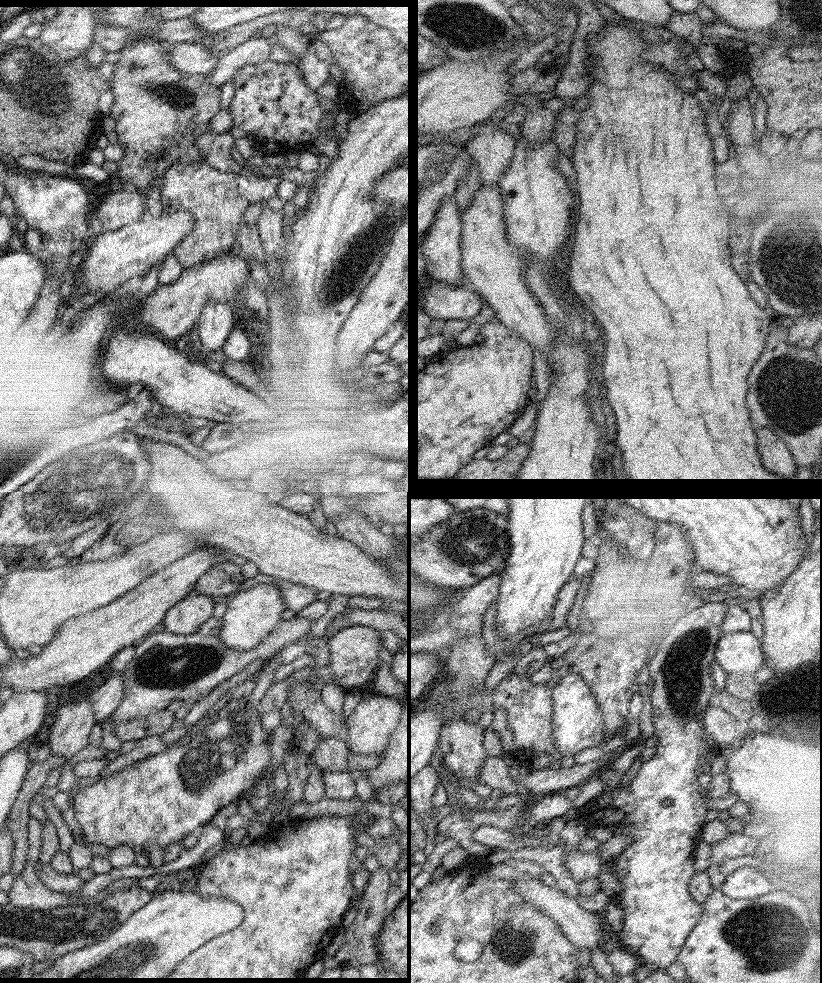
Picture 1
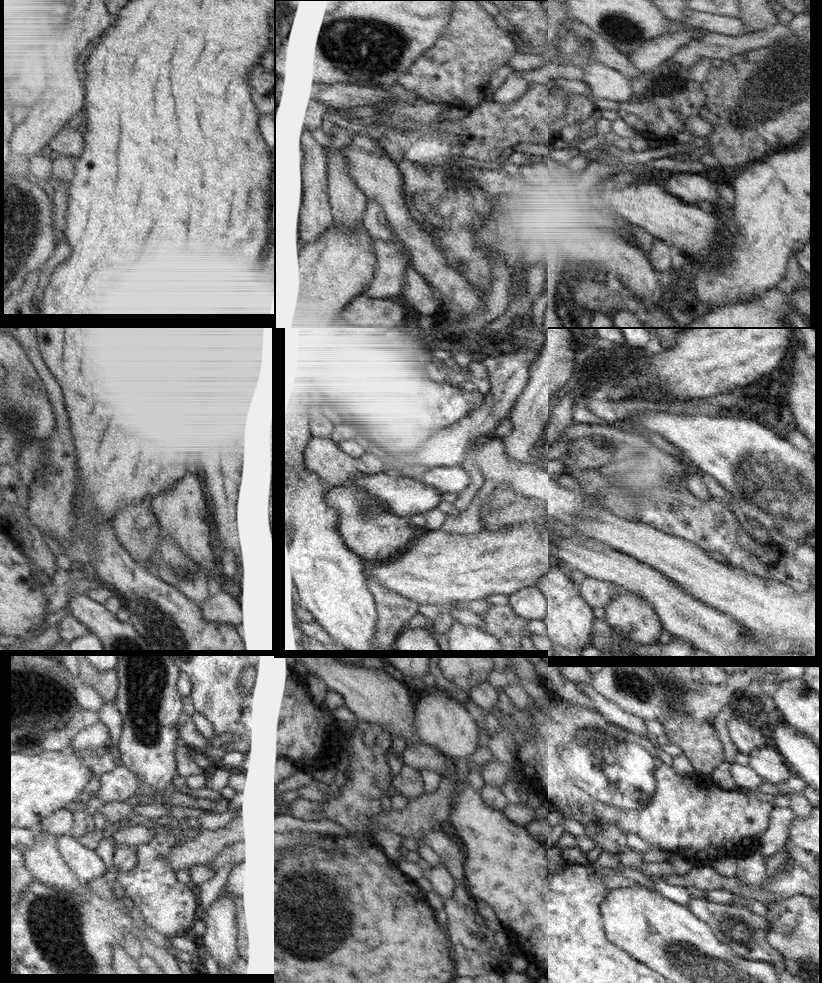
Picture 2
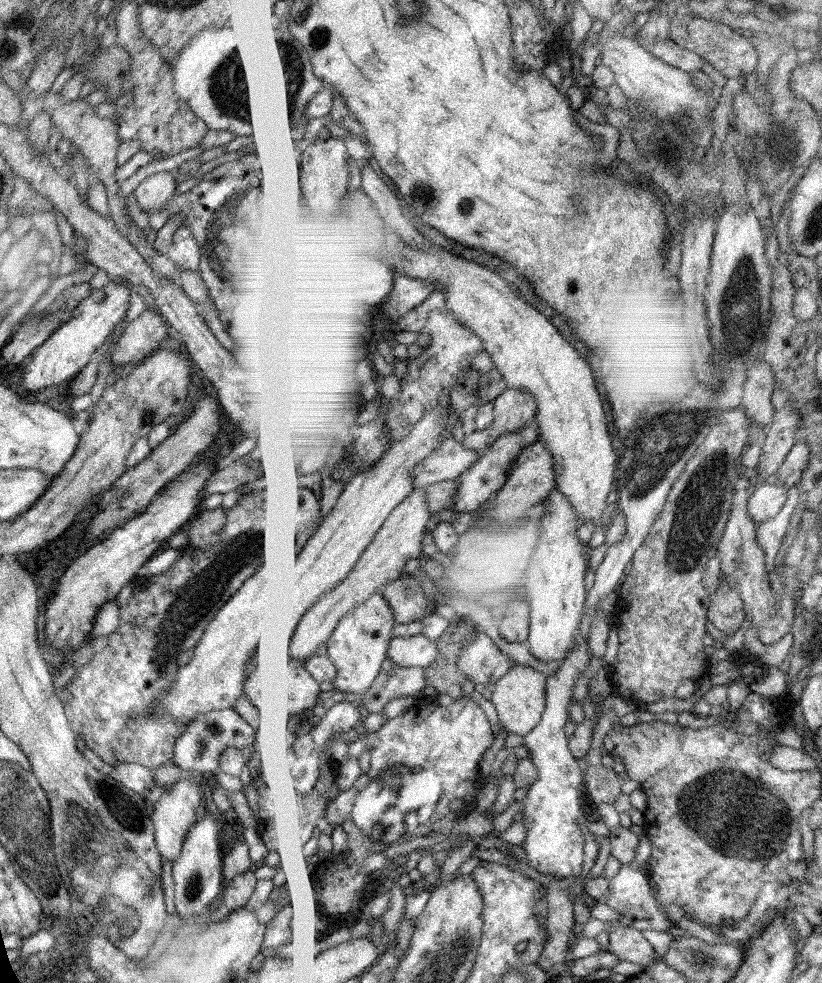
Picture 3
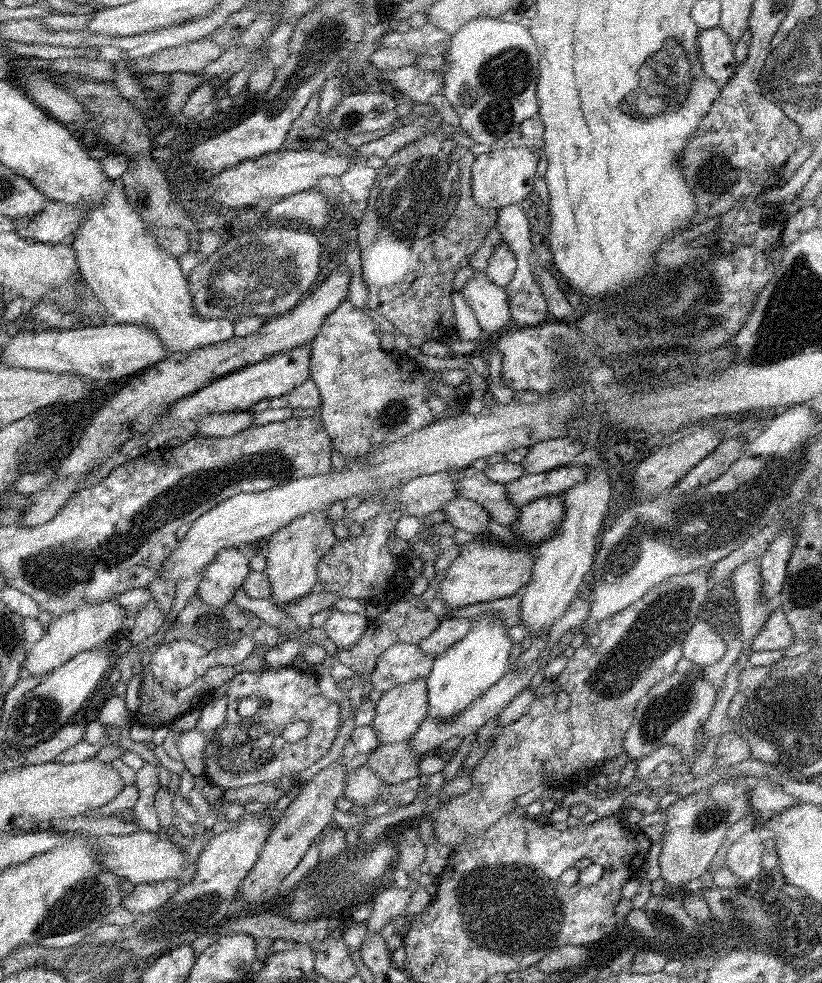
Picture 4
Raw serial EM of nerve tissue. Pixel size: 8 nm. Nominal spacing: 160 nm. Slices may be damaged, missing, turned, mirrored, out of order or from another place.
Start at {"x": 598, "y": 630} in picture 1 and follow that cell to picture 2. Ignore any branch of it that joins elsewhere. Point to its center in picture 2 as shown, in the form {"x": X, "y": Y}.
{"x": 220, "y": 608}

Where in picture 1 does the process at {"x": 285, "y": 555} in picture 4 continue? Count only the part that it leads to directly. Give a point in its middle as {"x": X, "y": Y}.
{"x": 252, "y": 614}

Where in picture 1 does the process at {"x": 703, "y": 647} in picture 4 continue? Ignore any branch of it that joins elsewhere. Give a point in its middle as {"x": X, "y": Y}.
{"x": 739, "y": 652}

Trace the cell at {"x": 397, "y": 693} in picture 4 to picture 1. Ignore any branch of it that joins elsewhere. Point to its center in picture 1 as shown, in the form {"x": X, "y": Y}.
{"x": 371, "y": 725}

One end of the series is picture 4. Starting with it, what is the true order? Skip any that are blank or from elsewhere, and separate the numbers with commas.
4, 3, 2, 1

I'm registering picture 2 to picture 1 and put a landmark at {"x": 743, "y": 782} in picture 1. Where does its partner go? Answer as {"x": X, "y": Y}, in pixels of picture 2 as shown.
{"x": 86, "y": 777}

